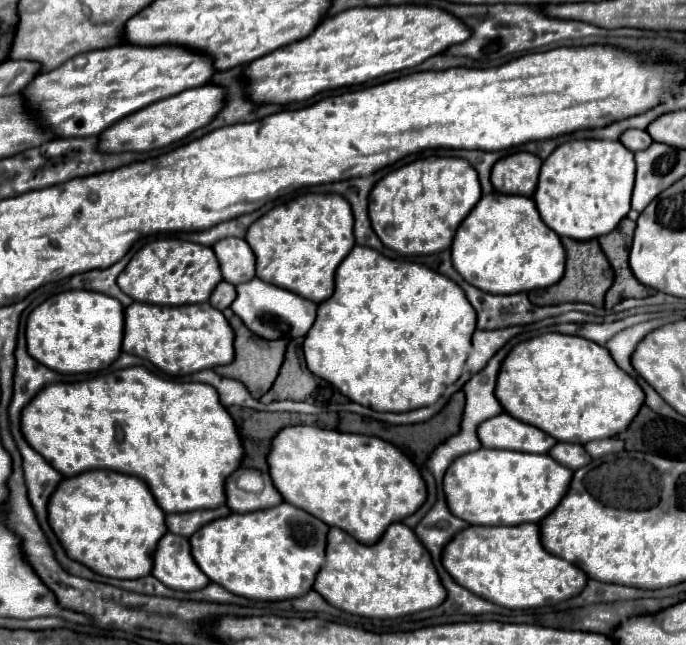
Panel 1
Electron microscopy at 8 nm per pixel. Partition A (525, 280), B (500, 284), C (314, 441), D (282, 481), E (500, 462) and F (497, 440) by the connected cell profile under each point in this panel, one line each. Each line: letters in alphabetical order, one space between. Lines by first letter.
A B
C D
E
F

